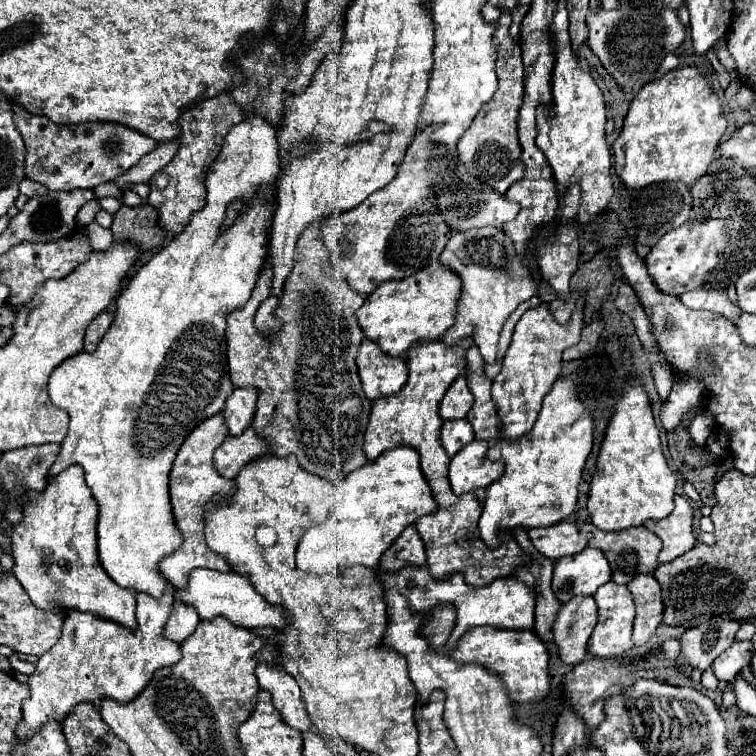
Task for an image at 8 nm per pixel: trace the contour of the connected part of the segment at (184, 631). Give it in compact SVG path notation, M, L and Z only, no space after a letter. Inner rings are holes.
M175 601L173 603L173 613L167 621L167 639L175 641L175 643L181 643L185 641L197 627L199 623L199 615L197 611L191 607L191 605L185 605L183 601Z

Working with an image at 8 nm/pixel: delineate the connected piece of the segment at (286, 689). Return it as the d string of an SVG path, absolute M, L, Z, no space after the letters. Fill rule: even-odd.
M259 663L255 669L255 675L257 675L259 687L271 693L273 705L275 709L279 709L283 721L301 733L309 731L311 719L305 711L305 703L301 699L297 681L291 675L287 675L283 667L279 667L279 663L275 663L273 667Z

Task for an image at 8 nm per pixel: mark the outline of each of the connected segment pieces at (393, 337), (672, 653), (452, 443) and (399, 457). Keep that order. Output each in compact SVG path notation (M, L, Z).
M433 261L423 271L407 279L393 279L381 283L357 311L357 321L367 339L377 343L383 353L401 357L419 339L441 339L443 333L455 323L455 307L461 293L461 279Z
M677 639L663 641L661 651L663 651L663 657L667 657L667 661L675 661L679 657L679 641Z
M455 419L455 421L443 421L441 427L441 441L449 457L453 457L461 447L473 441L473 427L467 419Z
M409 445L387 449L375 461L351 471L345 481L335 487L335 497L339 499L335 505L329 503L329 519L311 527L297 545L295 559L297 567L303 571L325 575L351 565L373 569L407 525L437 509L431 487L425 483L419 465L419 453Z

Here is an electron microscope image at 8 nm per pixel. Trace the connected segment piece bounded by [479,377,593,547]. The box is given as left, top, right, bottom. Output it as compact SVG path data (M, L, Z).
M559 377L549 395L543 399L543 407L537 415L533 429L519 439L497 439L487 455L491 461L505 461L505 473L501 479L487 487L487 499L483 513L479 517L479 533L487 547L497 547L501 543L499 531L513 531L515 527L547 527L551 523L563 521L573 513L577 505L577 485L581 481L581 471L587 461L587 455L593 447L593 417L587 405L575 393L575 383L569 377Z

